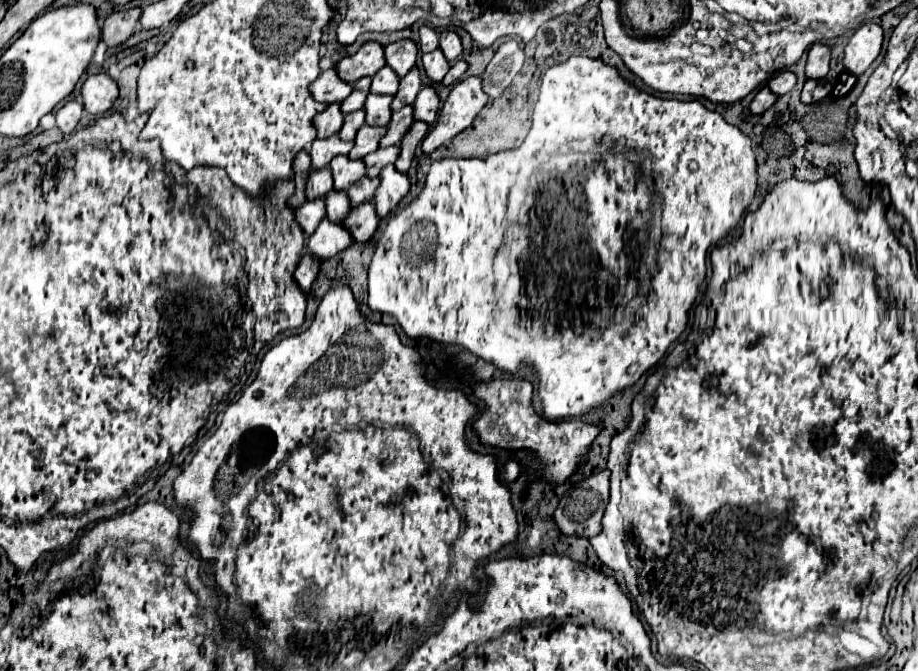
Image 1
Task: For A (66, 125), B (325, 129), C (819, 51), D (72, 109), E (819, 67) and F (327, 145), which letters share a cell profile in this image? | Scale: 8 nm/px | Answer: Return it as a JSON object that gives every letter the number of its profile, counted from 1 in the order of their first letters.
{"A":1,"B":2,"C":3,"D":1,"E":3,"F":4}

